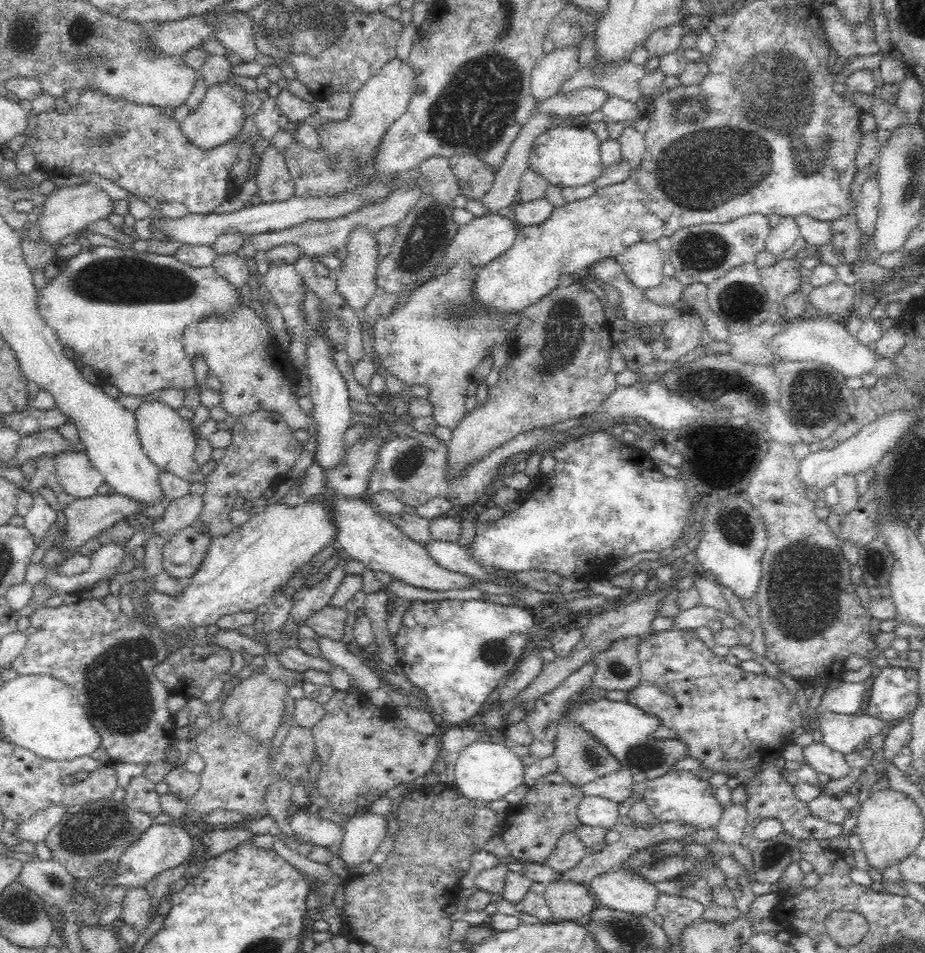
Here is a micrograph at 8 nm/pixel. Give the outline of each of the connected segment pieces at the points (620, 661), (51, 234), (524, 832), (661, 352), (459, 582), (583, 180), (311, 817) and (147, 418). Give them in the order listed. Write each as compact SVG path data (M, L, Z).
M640 636L614 640L608 650L594 654L588 663L598 665L593 684L606 691L630 691L640 685L641 669L637 657Z
M95 184L56 189L48 195L43 206L44 212L39 215L37 221L42 242L55 247L66 237L85 230L92 222L108 219L114 212L113 203L108 194Z
M550 773L540 779L534 786L529 787L526 794L526 802L528 806L526 812L530 812L530 818L524 818L518 810L518 814L506 816L506 830L500 832L501 839L510 851L510 855L514 856L521 863L544 863L555 849L556 843L566 830L574 830L580 827L577 818L577 809L582 800L583 794L581 787L570 784L561 774Z
M688 314L666 321L660 336L650 344L655 362L677 362L700 347L705 332L704 323L702 315Z
M314 460L306 469L305 478L301 488L302 501L310 497L320 497L332 505L332 519L336 523L336 540L340 544L341 554L353 560L362 562L366 569L373 572L388 572L394 579L410 584L414 588L430 590L430 592L450 592L450 590L462 590L472 588L477 580L468 575L452 572L435 564L423 544L410 540L400 532L396 525L392 524L388 517L378 513L370 500L359 498L343 498L331 490L327 490L326 479L322 467Z
M563 125L546 130L540 134L534 144L532 152L528 158L528 167L544 175L548 184L553 184L563 188L579 188L592 184L602 176L602 161L600 158L601 140L598 136L586 127L572 127Z
M293 807L290 827L292 833L300 834L314 845L328 848L332 854L338 854L343 839L343 829L330 820L323 820L316 811Z
M158 400L144 401L133 411L137 422L137 435L148 459L159 469L171 472L190 484L205 484L207 476L200 473L200 465L194 459L195 429L191 423L186 422L180 413L166 402Z

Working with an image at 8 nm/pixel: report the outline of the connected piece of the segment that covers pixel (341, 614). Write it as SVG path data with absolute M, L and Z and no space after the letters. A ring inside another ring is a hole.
M328 604L313 612L305 620L305 624L310 626L322 638L342 642L346 616L348 616L346 607L332 607Z

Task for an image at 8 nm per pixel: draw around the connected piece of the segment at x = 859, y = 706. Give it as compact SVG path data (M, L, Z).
M842 682L837 689L828 690L826 688L817 712L832 712L847 716L864 714L866 698L868 698L868 688L864 682Z

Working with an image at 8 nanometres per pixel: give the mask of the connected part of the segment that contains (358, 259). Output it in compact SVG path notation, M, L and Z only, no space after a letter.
M357 227L346 246L348 257L343 268L335 273L338 292L361 317L365 306L376 292L376 274L379 264L377 241L364 227Z

